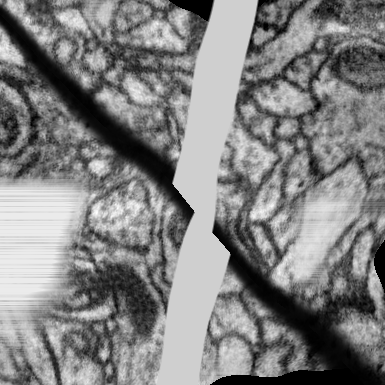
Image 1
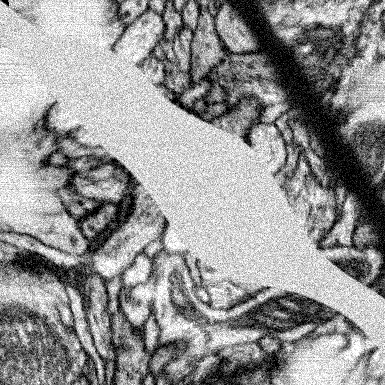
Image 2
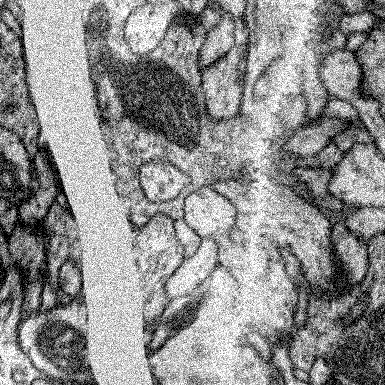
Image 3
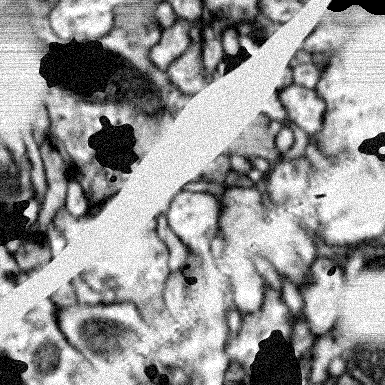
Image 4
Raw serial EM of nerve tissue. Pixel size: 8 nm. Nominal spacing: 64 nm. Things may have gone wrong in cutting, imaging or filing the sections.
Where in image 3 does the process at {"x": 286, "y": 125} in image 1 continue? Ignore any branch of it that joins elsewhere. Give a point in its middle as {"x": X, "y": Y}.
{"x": 294, "y": 114}

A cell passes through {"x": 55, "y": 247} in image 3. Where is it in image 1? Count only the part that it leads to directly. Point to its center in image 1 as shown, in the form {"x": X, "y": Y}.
{"x": 116, "y": 214}

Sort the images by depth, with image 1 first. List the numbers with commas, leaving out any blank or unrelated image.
1, 2, 4, 3

